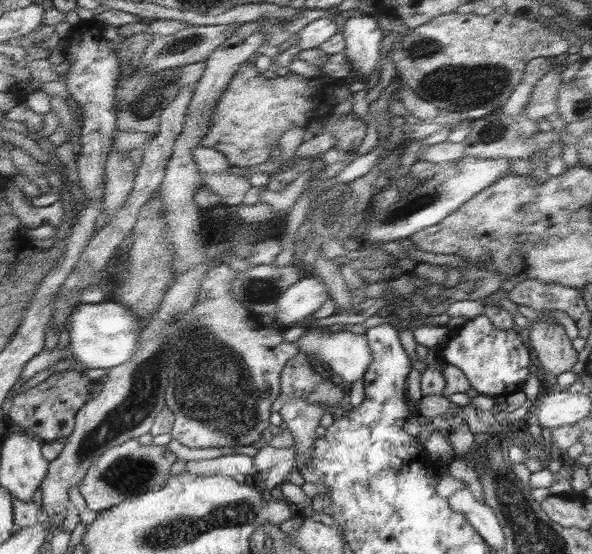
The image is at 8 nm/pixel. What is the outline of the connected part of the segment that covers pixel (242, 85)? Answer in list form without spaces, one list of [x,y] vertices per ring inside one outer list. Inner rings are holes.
[[[245,62],[235,72],[229,85],[227,85],[227,89],[215,106],[212,123],[210,123],[206,135],[201,138],[200,145],[224,153],[231,166],[251,167],[254,162],[267,161],[269,151],[279,147],[279,139],[285,131],[301,127],[304,129],[302,138],[304,142],[322,135],[325,129],[330,129],[331,135],[335,137],[335,149],[352,153],[363,141],[365,125],[361,118],[352,113],[351,99],[339,102],[335,97],[336,80],[323,73],[324,67],[325,65],[321,69],[316,67],[320,70],[321,75],[310,79],[295,73],[276,78],[265,78],[259,74],[260,71],[254,64]]]

